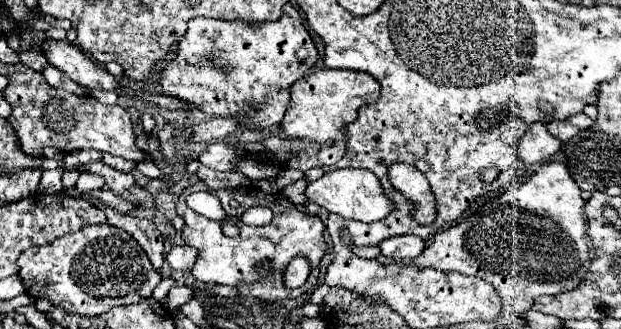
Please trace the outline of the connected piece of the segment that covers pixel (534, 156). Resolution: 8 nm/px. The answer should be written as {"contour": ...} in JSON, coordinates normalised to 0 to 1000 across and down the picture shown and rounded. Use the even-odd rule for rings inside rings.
{"contour":[[[865,371],[836,426],[836,438],[833,438],[833,474],[852,511],[855,498],[865,498],[865,492],[890,474],[900,450],[903,450],[903,432],[881,401],[878,377]]]}

